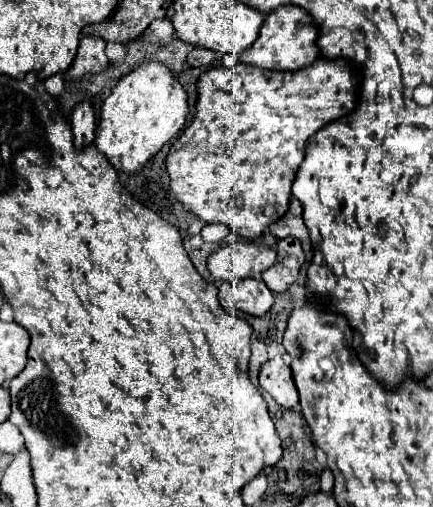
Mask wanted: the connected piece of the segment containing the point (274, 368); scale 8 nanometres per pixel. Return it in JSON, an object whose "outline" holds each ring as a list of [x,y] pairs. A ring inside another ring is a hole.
{"outline":[[[281,355],[263,363],[259,373],[259,385],[281,405],[281,407],[295,407],[299,403],[297,387],[293,383],[291,367],[285,363]]]}

